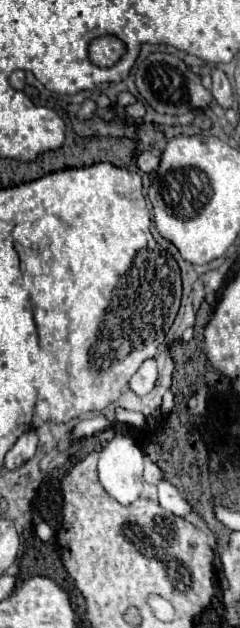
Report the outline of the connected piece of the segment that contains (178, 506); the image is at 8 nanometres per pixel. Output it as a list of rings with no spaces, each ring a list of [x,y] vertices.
[[[160,480],[158,482],[158,502],[164,510],[176,514],[176,516],[186,516],[192,512],[192,506],[190,502],[178,492],[178,488],[174,488],[170,482],[166,480]]]

